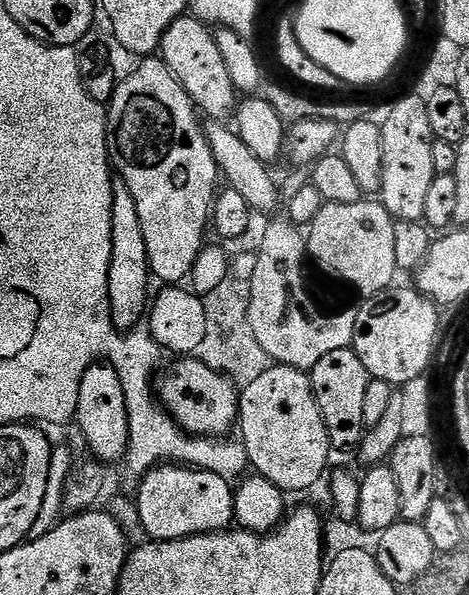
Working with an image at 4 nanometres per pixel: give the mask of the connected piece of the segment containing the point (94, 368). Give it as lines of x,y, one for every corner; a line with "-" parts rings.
105,362
93,364
88,371
80,377
78,382
78,415
76,424
82,427
82,436
90,447
89,455
99,462
118,460
122,455
127,455
131,447
130,427
128,426
128,406
124,402
124,386
120,386
120,378
116,370

